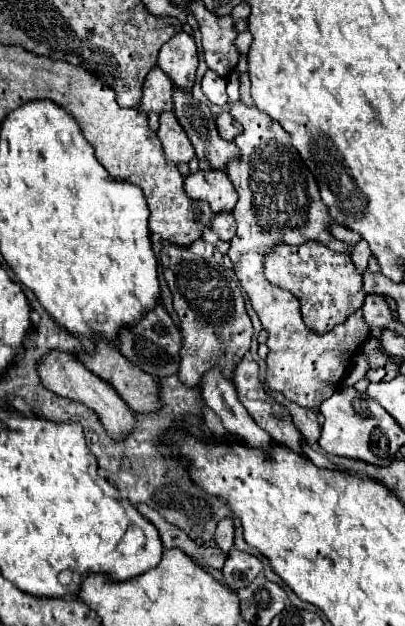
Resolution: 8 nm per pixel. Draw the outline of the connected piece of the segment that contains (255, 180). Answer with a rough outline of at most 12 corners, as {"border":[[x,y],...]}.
{"border":[[244,103],[228,255],[268,331],[268,387],[316,409],[370,327],[314,333],[264,279],[266,251],[352,255],[290,135]]}

